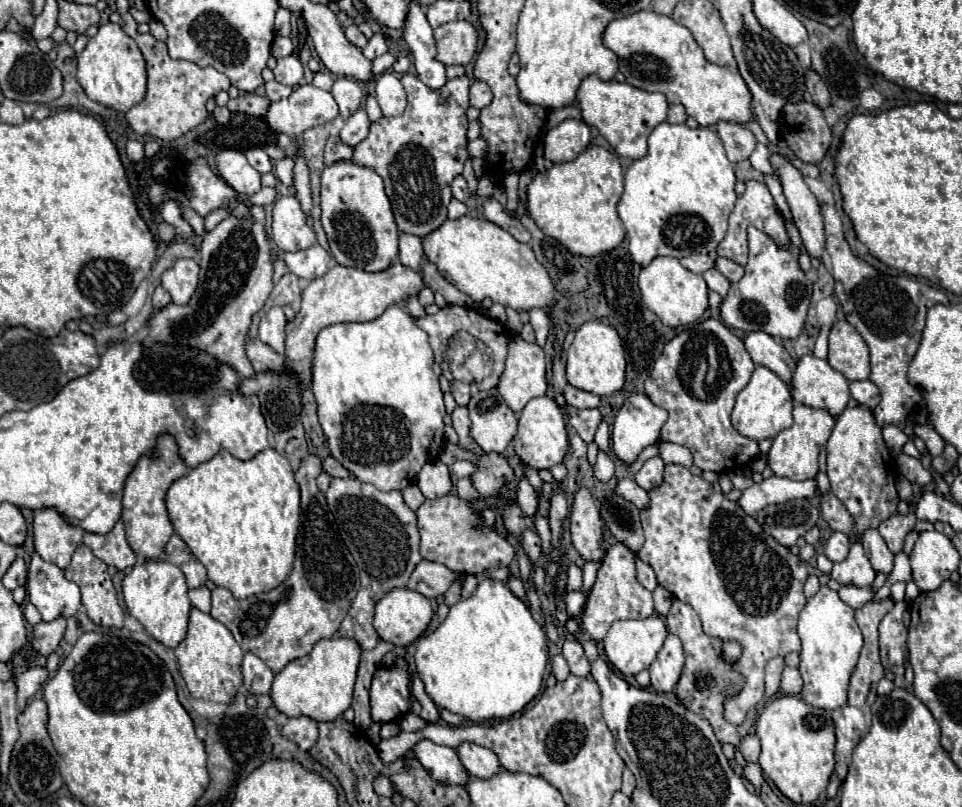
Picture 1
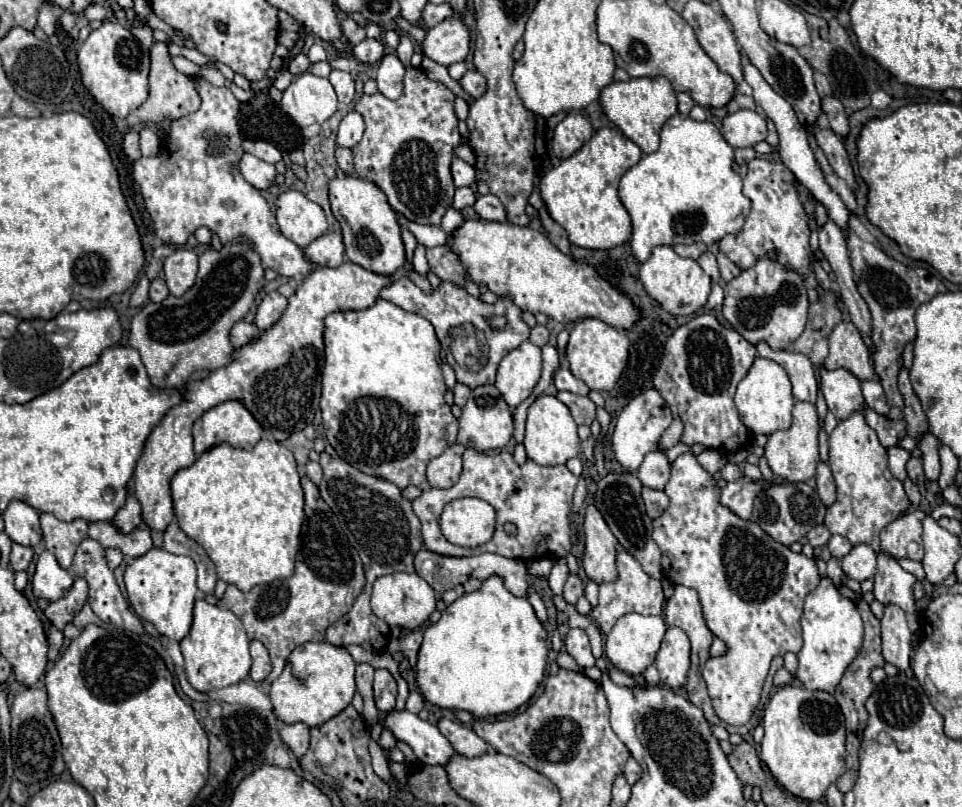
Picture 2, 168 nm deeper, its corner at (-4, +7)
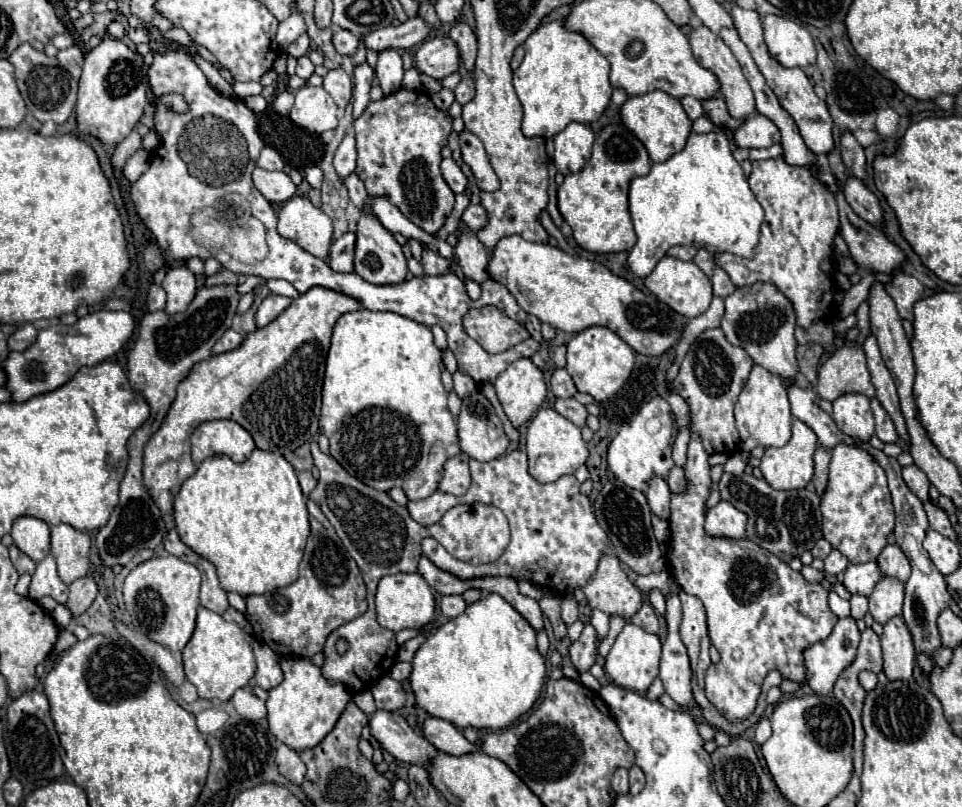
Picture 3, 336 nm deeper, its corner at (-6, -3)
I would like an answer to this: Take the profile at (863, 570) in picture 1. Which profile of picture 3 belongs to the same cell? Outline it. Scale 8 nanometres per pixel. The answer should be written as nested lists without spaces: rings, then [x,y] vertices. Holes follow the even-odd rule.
[[[875,561],[855,563],[855,565],[849,565],[845,569],[845,573],[843,573],[843,585],[851,593],[869,595],[881,577],[883,577],[881,569],[879,569],[879,565]]]

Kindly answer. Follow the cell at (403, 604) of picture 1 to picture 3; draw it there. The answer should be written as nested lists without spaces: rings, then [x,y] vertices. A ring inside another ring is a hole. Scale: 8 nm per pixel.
[[[419,573],[387,575],[385,579],[381,579],[375,595],[375,605],[377,605],[379,625],[395,633],[401,629],[421,629],[435,617],[435,597],[427,581]]]

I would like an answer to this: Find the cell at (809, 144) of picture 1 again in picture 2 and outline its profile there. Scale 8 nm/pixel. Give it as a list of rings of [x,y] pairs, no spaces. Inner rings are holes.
[[[815,127],[815,139],[819,143],[819,147],[825,151],[825,157],[829,159],[829,165],[833,167],[833,171],[849,185],[849,189],[855,193],[857,187],[857,179],[849,161],[849,155],[843,147],[841,137],[837,137],[833,131],[821,131]]]

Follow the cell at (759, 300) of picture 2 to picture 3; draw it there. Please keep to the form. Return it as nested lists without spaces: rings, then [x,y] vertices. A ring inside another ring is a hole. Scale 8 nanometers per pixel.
[[[755,283],[749,287],[739,287],[733,295],[725,297],[725,315],[721,329],[729,343],[739,345],[747,355],[761,367],[771,373],[777,373],[783,379],[793,379],[797,375],[795,361],[795,309],[793,303],[773,285],[773,283]]]

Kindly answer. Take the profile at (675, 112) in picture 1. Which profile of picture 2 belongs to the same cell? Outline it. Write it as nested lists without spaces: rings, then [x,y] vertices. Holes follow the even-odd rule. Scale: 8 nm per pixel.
[[[677,93],[677,101],[679,101],[679,113],[681,113],[683,117],[687,117],[687,115],[689,115],[689,111],[693,109],[695,101],[691,99],[691,95],[689,95],[689,93]]]

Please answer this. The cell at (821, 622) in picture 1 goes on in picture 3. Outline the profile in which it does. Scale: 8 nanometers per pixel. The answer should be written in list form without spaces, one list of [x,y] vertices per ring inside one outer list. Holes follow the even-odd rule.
[[[845,617],[839,619],[831,631],[831,635],[819,643],[813,643],[811,647],[805,649],[803,657],[805,657],[805,683],[817,693],[817,695],[829,695],[835,687],[835,681],[839,679],[839,675],[849,667],[849,663],[853,663],[853,659],[857,657],[857,647],[859,647],[859,629],[855,625],[853,617]]]

